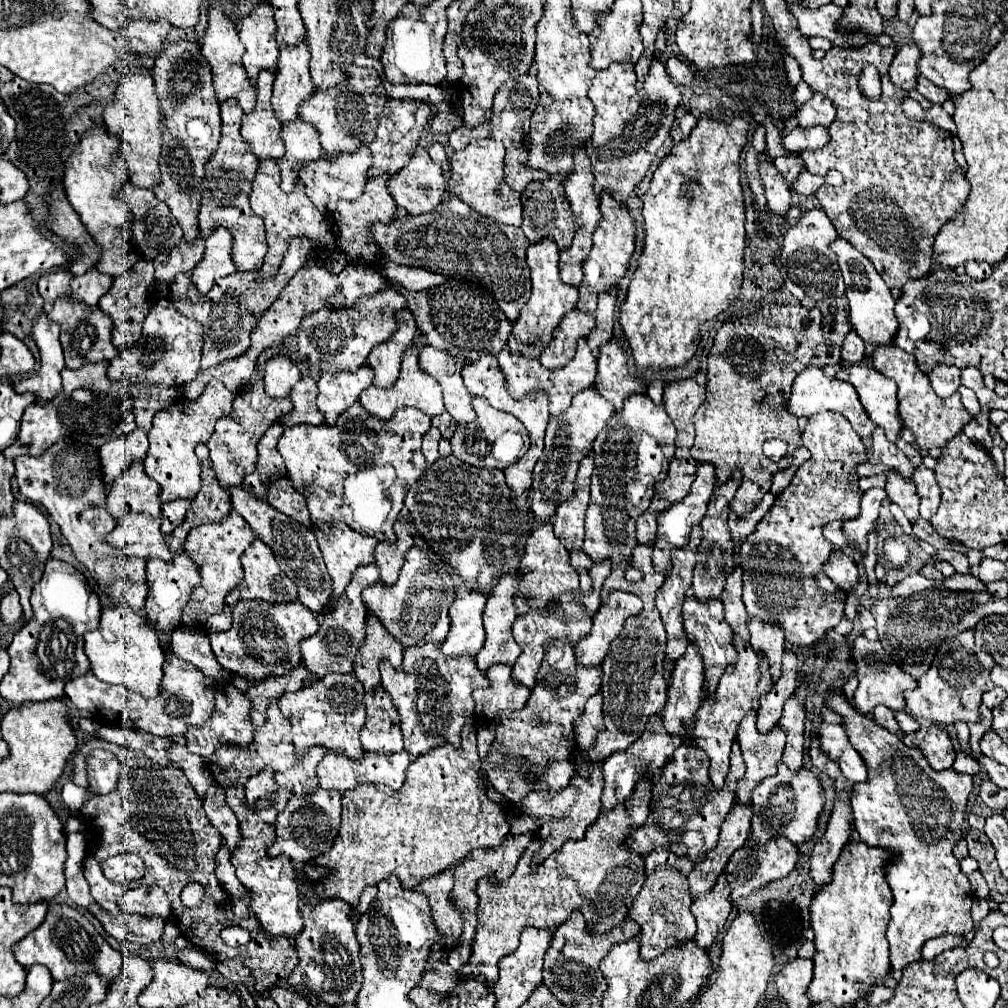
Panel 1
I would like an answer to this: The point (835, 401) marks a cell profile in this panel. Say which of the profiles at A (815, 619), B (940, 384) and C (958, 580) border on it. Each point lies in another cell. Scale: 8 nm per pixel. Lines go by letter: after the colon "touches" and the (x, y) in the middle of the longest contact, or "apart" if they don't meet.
A: touches (844, 417)
B: apart
C: apart

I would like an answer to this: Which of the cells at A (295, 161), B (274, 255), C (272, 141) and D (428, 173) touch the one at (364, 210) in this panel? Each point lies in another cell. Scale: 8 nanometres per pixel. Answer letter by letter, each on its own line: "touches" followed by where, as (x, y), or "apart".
A: apart
B: touches (332, 227)
C: apart
D: touches (390, 193)

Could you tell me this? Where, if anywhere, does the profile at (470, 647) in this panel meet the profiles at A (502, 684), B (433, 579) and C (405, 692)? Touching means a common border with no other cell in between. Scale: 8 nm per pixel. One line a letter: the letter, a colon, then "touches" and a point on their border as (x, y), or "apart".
A: apart
B: touches (448, 614)
C: touches (454, 656)

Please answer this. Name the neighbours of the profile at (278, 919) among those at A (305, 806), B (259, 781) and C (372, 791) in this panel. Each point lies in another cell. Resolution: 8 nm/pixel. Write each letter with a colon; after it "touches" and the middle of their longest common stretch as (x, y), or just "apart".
A: touches (279, 855)
B: touches (253, 809)
C: touches (297, 883)

